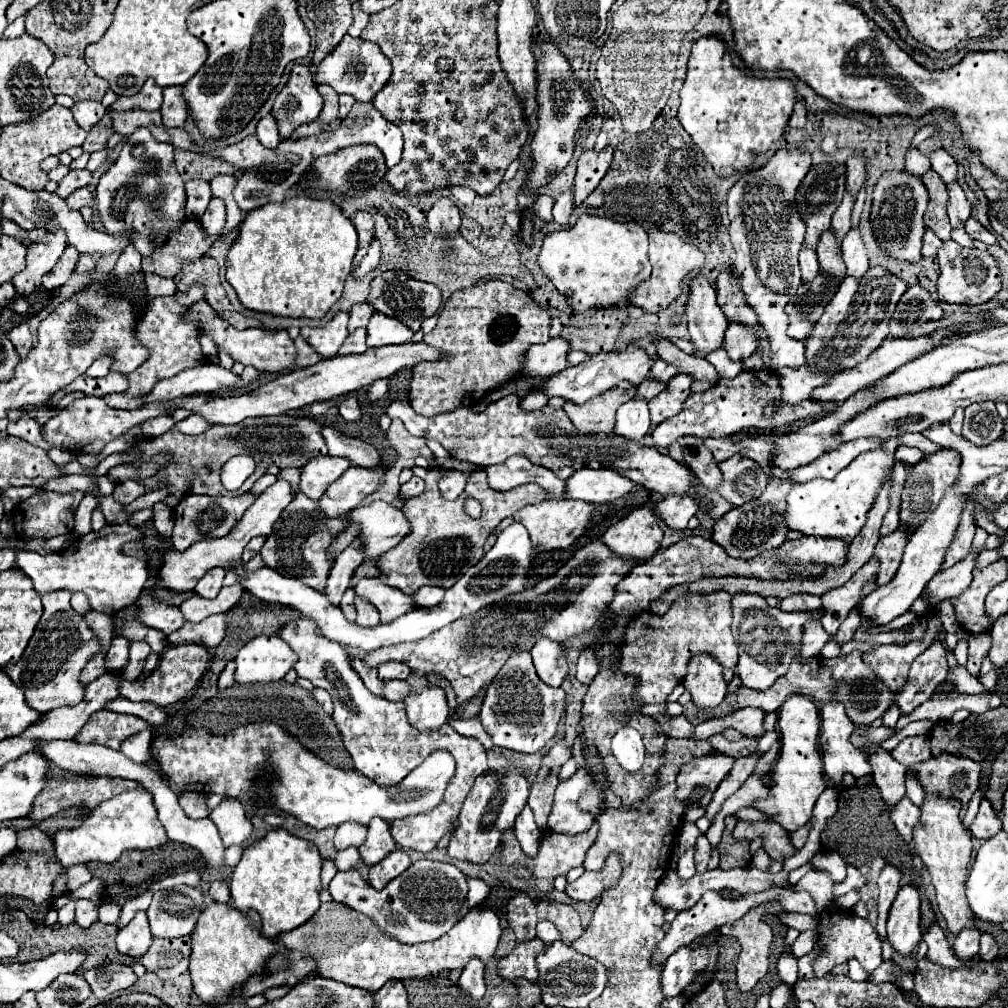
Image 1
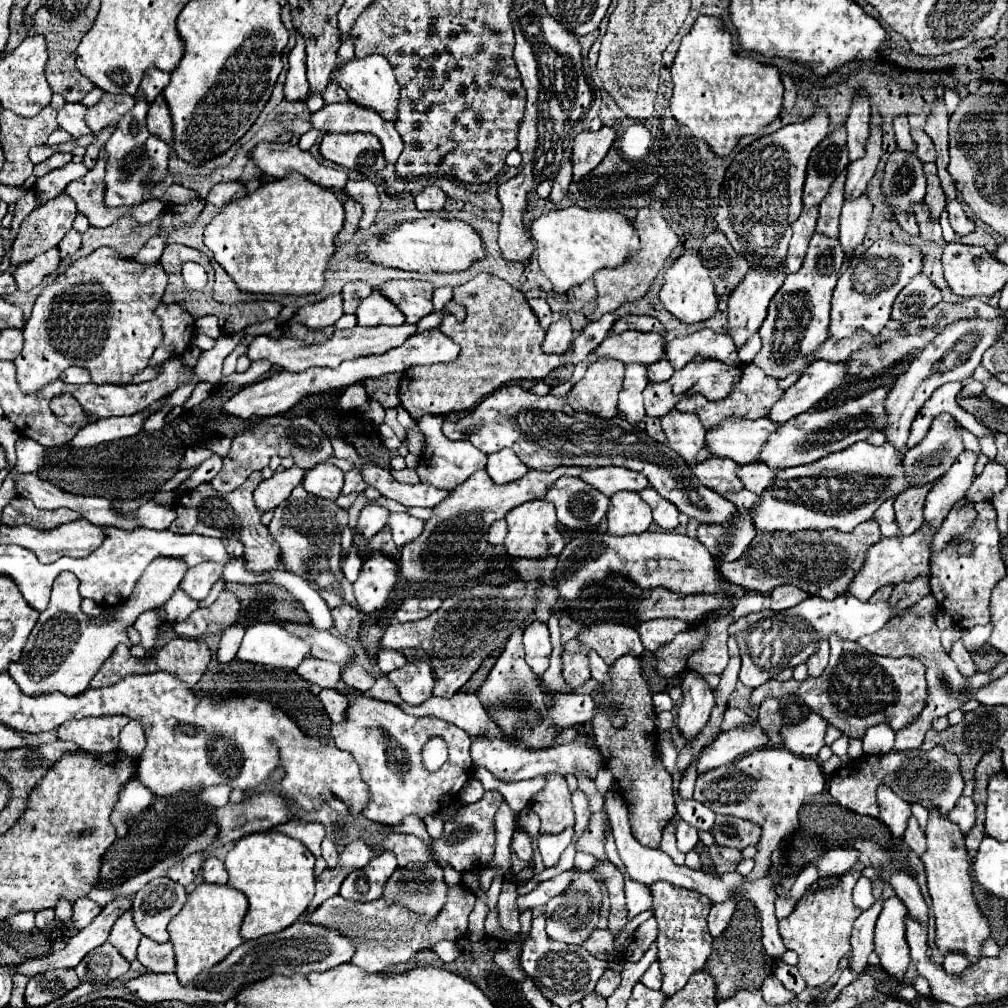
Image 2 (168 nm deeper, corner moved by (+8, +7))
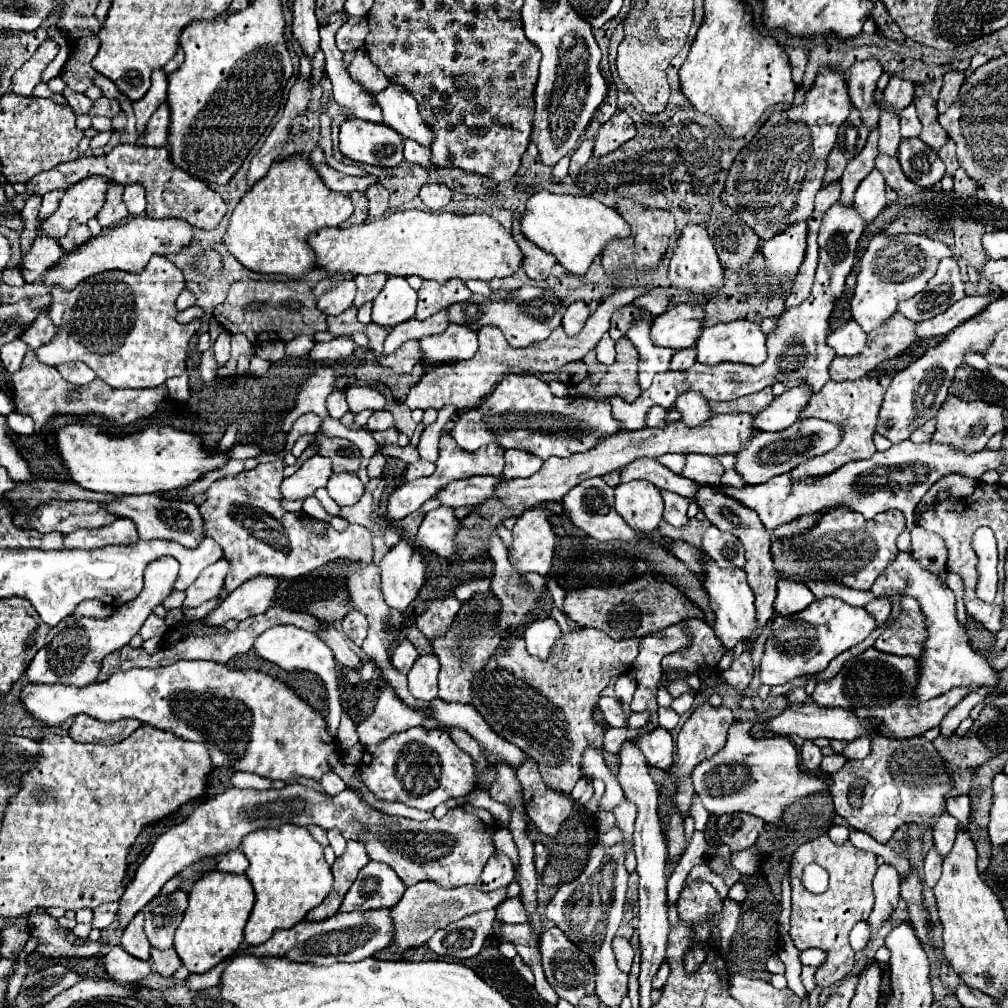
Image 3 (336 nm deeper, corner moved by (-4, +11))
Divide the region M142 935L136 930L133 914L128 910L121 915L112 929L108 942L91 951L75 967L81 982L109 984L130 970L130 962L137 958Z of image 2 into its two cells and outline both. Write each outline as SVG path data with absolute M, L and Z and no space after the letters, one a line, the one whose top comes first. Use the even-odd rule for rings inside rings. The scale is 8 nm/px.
M128 910L112 926L108 942L120 952L126 961L133 962L137 958L137 949L142 937L136 930L131 910Z
M106 942L86 955L75 970L81 982L108 985L130 970L130 962L110 942Z

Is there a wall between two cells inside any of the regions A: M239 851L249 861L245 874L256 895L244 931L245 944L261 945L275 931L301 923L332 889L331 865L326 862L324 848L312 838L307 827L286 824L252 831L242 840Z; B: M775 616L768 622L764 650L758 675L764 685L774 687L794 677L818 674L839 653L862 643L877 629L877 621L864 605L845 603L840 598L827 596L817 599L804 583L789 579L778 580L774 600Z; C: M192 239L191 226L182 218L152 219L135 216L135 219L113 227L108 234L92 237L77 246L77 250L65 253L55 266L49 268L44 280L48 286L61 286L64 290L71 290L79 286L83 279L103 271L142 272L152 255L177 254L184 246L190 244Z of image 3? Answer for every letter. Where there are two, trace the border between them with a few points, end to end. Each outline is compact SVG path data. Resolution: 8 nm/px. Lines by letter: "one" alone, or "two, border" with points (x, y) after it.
A: one
B: two, border (815, 600), (802, 610), (792, 614), (775, 614)
C: one

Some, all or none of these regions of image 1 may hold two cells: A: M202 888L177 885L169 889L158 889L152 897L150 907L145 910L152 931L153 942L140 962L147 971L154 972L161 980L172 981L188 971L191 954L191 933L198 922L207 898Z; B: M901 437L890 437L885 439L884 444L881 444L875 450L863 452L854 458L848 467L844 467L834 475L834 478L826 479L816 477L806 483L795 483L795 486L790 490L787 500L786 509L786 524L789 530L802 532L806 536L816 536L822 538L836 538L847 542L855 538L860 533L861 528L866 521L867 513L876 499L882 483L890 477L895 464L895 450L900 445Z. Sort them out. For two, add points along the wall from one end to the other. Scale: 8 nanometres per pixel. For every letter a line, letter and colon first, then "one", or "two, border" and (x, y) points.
A: two, border (190, 935), (170, 938), (153, 937)
B: one

